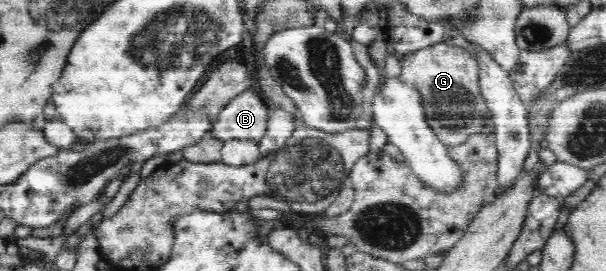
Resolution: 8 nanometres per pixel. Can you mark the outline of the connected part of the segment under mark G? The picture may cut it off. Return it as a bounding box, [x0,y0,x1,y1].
[400,42,489,146]

